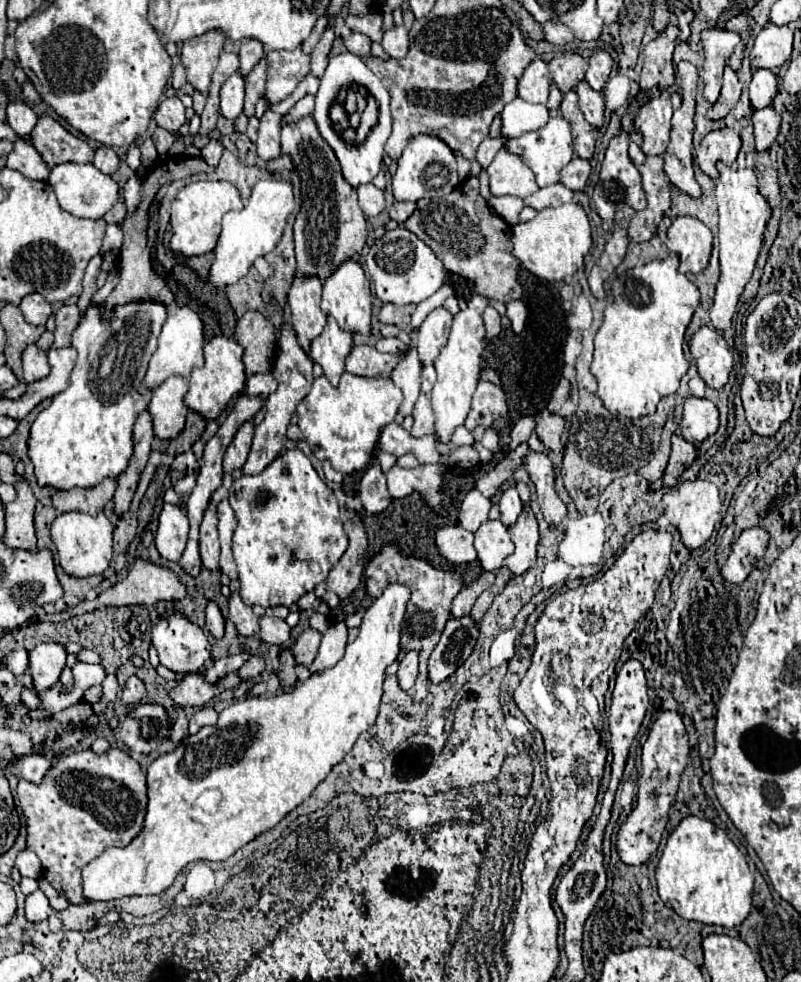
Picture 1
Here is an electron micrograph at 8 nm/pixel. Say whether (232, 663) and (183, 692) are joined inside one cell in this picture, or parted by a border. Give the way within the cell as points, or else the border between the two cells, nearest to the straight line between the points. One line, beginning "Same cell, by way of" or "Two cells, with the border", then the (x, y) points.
Two cells, with the border (200, 673), (203, 675), (203, 678), (206, 679), (208, 683), (215, 683), (218, 679), (223, 679), (224, 675), (229, 675), (233, 672), (236, 672)

